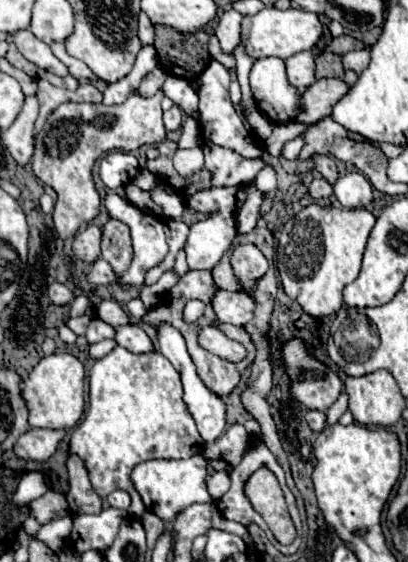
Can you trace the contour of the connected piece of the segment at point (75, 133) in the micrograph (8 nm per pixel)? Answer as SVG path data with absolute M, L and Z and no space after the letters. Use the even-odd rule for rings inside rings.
M160 90L153 98L143 98L137 92L117 106L105 104L61 104L37 134L33 172L35 176L57 192L53 222L59 238L71 238L87 222L95 220L101 212L101 198L93 184L93 164L107 150L137 150L143 144L159 144L165 140L161 101L165 94ZM59 146L59 148L55 148ZM63 146L63 148L61 148Z

